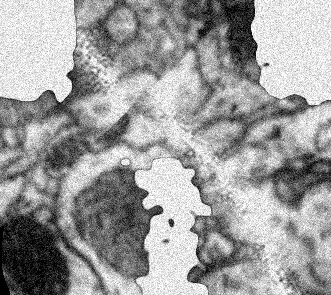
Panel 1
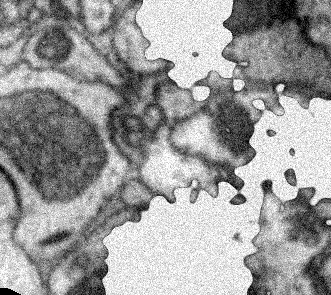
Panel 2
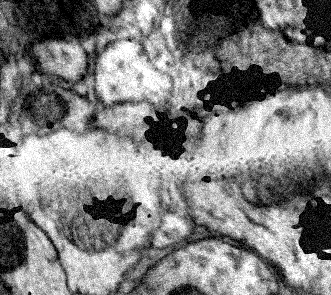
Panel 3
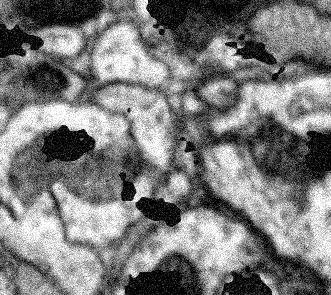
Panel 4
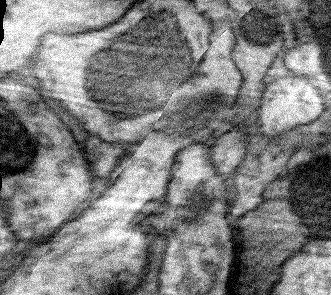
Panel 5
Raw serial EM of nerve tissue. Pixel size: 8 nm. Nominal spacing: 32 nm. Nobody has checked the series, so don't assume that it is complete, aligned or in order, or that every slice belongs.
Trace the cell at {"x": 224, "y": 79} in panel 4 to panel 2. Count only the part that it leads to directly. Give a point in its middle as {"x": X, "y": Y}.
{"x": 176, "y": 101}

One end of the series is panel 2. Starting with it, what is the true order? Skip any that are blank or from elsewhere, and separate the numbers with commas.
2, 5, 1, 3, 4

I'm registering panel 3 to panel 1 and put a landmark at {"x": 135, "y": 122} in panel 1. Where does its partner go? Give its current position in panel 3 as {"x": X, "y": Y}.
{"x": 74, "y": 106}

